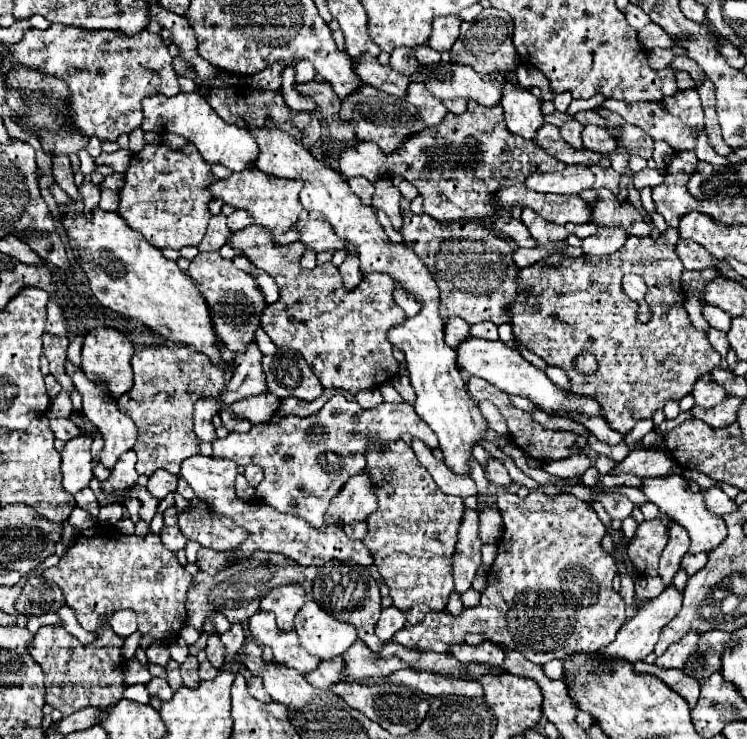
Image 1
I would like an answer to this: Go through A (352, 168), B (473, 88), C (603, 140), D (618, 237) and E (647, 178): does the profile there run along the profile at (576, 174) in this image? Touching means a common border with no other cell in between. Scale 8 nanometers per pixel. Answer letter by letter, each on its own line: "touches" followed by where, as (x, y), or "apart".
A: touches (544, 172)
B: apart
C: apart
D: apart
E: apart

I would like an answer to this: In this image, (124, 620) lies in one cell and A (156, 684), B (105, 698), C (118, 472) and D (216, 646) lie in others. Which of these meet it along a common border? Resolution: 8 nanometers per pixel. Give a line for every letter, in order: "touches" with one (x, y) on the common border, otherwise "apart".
A: apart
B: touches (114, 631)
C: apart
D: apart

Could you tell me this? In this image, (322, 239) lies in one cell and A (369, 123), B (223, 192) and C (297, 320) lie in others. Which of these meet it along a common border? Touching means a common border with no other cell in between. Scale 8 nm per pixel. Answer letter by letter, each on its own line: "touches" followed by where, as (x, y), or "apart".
A: apart
B: touches (297, 229)
C: touches (303, 244)

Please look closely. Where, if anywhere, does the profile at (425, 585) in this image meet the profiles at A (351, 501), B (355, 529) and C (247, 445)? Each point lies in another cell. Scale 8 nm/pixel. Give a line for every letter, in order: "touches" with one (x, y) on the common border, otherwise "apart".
A: touches (376, 493)
B: touches (366, 531)
C: touches (367, 452)

